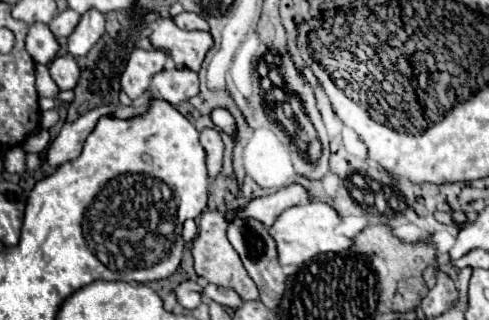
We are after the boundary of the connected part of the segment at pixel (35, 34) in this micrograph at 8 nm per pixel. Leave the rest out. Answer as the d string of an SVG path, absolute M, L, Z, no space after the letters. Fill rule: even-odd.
M41 22L31 24L25 42L27 42L27 52L39 64L49 64L59 54L59 42L47 24Z

